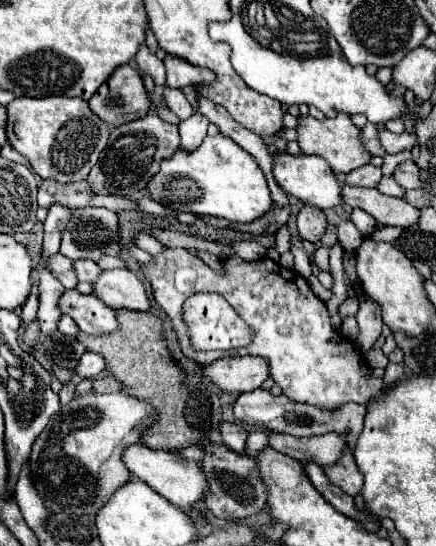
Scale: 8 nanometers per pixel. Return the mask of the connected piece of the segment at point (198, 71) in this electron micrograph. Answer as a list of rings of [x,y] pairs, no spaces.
[[[167,56],[165,58],[165,68],[167,68],[167,86],[169,88],[177,88],[177,90],[181,90],[181,88],[185,88],[189,84],[197,84],[201,80],[209,80],[211,78],[209,70],[191,66],[185,60],[175,58],[175,56]]]

